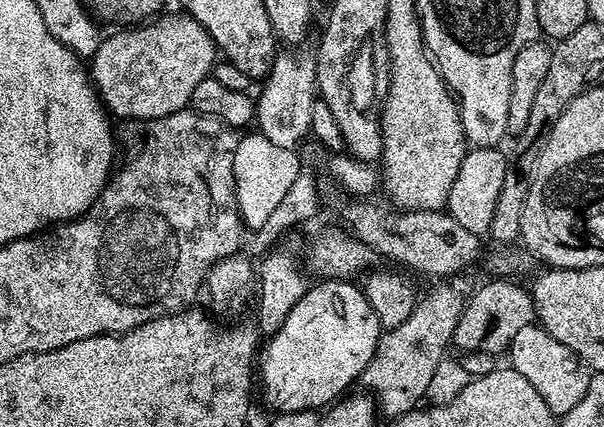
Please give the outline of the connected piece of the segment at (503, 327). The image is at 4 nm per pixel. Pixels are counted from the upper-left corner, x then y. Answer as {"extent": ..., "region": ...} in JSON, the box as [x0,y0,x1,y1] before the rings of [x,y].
{"extent":[453,279,536,355],"region":[[[487,279],[483,286],[476,288],[468,297],[466,305],[461,311],[461,319],[457,319],[457,327],[455,328],[455,336],[453,338],[454,348],[459,348],[463,353],[489,353],[492,355],[506,354],[511,348],[511,340],[513,335],[517,335],[517,331],[522,331],[524,327],[536,324],[535,304],[531,298],[530,292],[526,288],[523,289],[519,285],[514,285],[511,279]]]}

